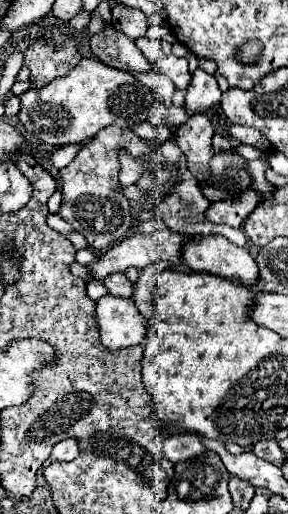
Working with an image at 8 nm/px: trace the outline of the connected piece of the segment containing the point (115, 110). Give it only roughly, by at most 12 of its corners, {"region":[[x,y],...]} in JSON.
{"region":[[83,58],[21,94],[25,134],[81,144],[147,122],[159,96]]}

